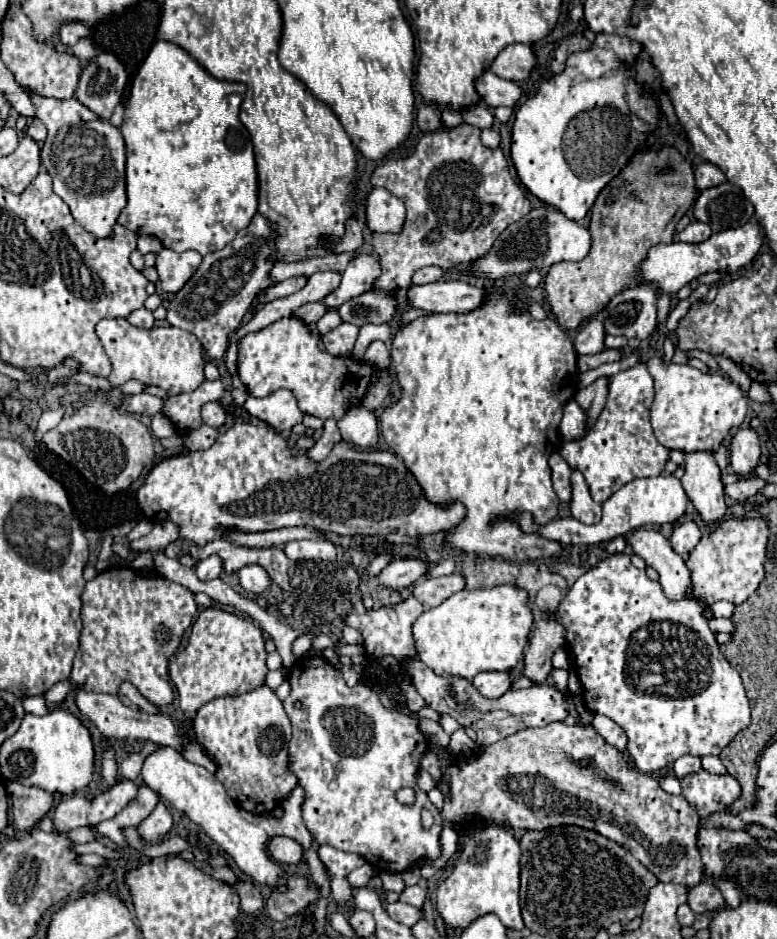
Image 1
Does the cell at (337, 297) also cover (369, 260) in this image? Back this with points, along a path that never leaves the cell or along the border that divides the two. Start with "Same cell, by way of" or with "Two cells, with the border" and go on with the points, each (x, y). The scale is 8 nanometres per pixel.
Same cell, by way of (349, 276)

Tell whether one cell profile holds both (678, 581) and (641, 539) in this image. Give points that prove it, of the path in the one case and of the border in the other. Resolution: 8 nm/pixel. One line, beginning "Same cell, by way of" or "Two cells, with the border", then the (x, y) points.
Same cell, by way of (658, 559)

